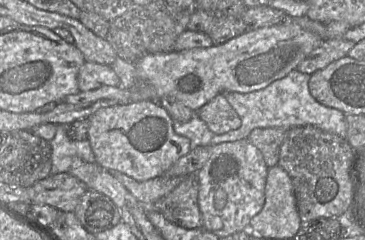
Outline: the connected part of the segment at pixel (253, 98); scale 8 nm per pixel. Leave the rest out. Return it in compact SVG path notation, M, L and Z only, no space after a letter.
M294 69L285 77L273 81L260 90L249 93L219 93L225 94L227 101L241 119L241 126L236 130L223 134L214 134L211 139L211 145L246 139L254 128L281 127L290 129L305 125L311 125L346 138L345 113L318 102L309 91L309 79L309 74Z

